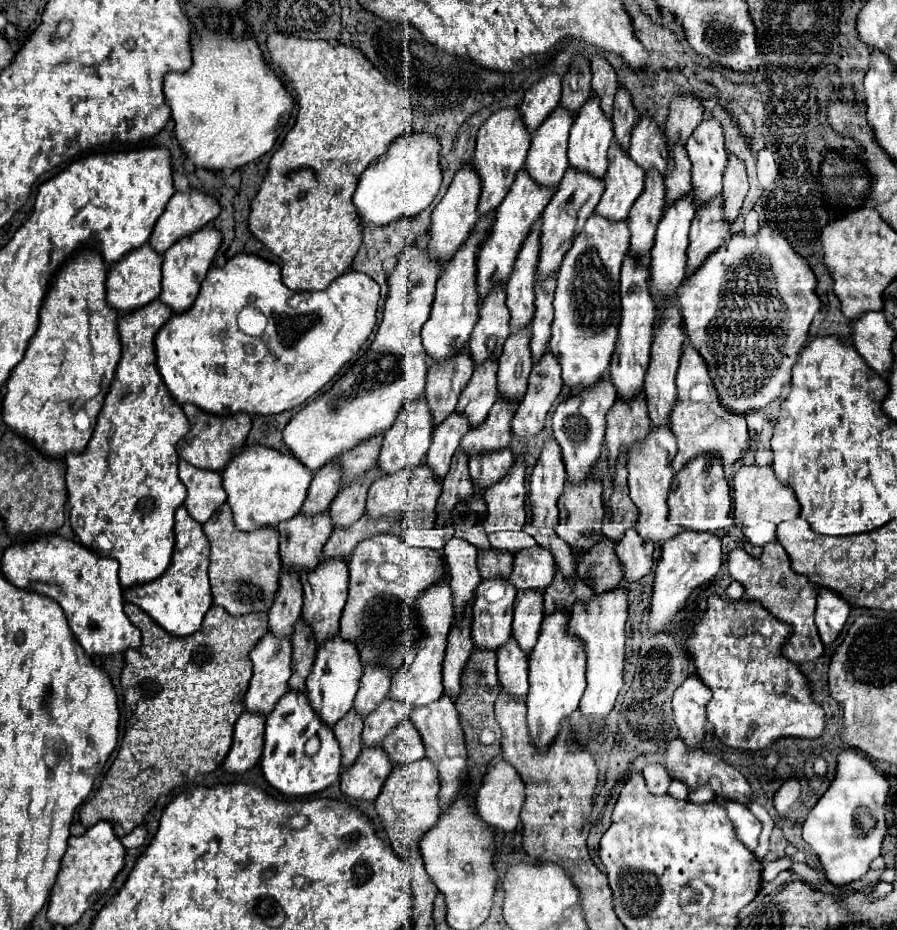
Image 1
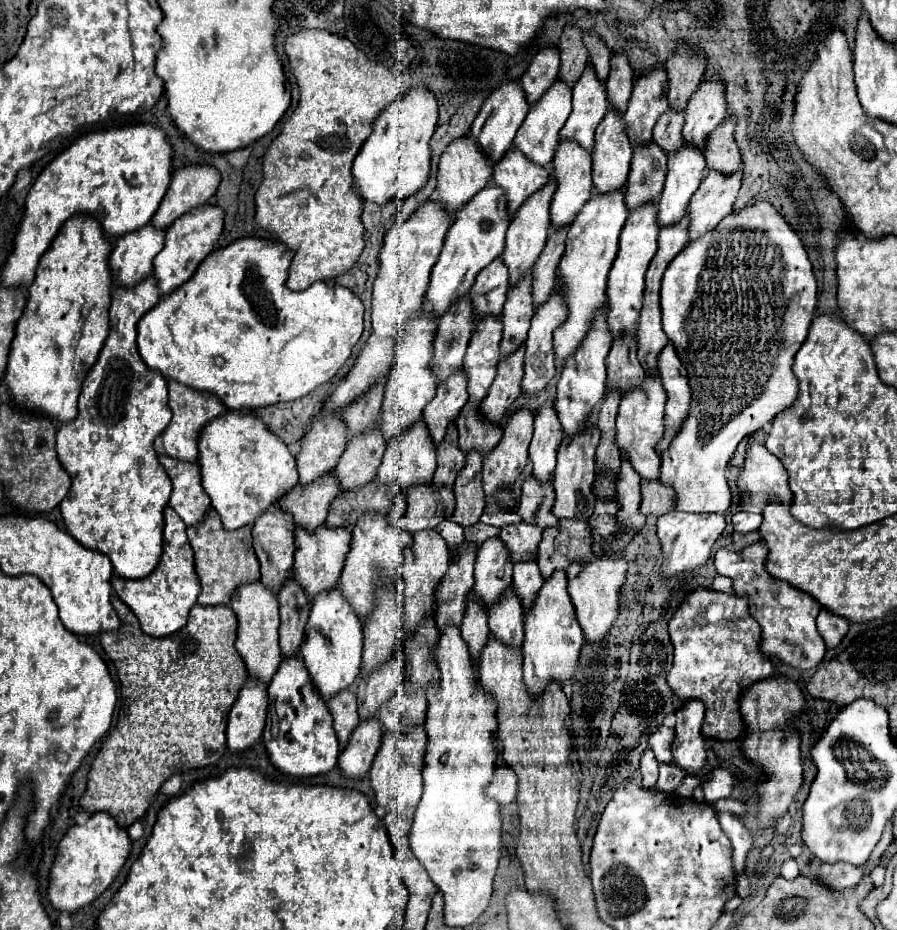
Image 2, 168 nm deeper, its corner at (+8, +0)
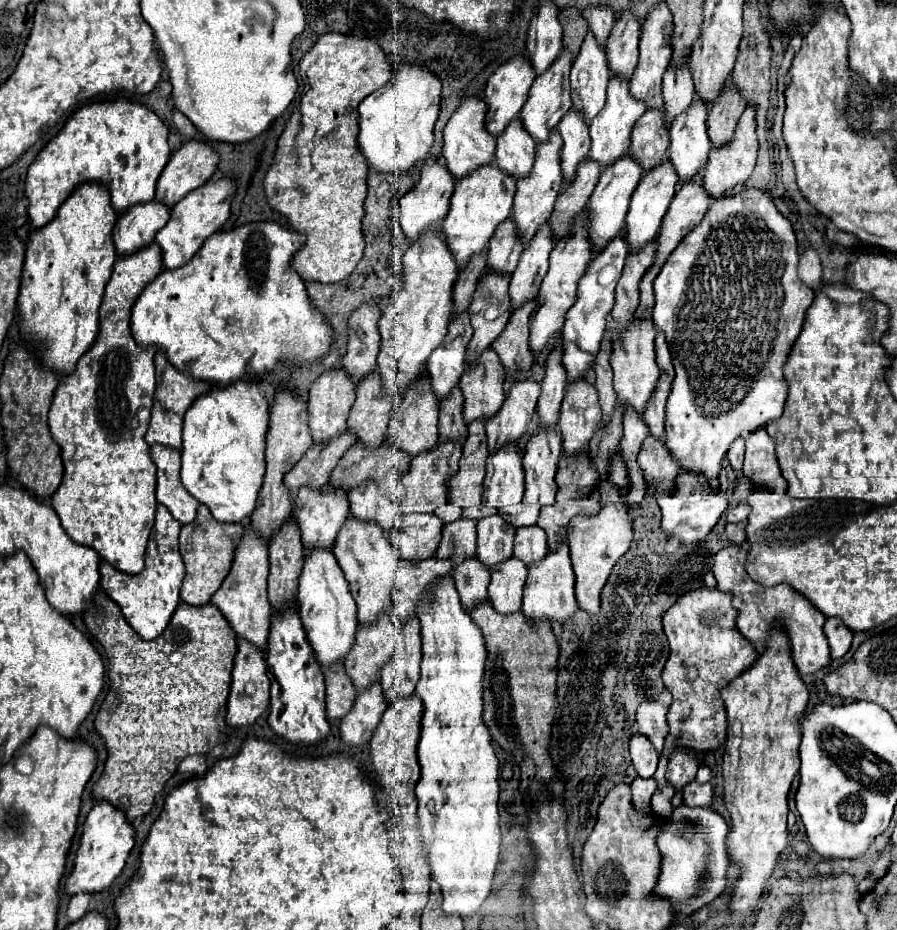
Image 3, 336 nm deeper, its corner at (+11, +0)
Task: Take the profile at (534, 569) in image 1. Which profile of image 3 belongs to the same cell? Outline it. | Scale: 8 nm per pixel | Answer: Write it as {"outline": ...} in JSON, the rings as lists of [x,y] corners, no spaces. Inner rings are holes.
{"outline":[[[516,504],[512,508],[502,508],[498,514],[502,516],[504,522],[512,524],[514,528],[528,528],[528,526],[536,524],[538,512],[540,512],[540,508],[536,508],[536,504],[532,504],[532,506]]]}

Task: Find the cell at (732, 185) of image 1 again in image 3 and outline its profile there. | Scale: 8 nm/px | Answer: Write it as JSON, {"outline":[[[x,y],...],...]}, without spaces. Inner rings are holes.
{"outline":[[[732,80],[724,86],[724,96],[720,96],[720,104],[708,112],[706,126],[708,136],[714,148],[722,148],[732,142],[738,118],[746,110],[746,102],[740,98],[736,88],[732,88]]]}

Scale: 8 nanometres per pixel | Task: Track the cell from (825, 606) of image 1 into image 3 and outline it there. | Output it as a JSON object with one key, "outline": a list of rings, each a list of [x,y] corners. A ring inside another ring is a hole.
{"outline":[[[826,618],[824,634],[828,638],[832,658],[842,658],[852,644],[852,630],[846,628],[840,618]]]}

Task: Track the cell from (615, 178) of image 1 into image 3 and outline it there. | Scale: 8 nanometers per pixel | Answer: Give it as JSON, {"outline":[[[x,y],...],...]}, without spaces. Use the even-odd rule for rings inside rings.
{"outline":[[[612,76],[610,84],[608,84],[606,104],[604,104],[604,108],[596,114],[596,118],[590,124],[590,136],[592,136],[590,160],[594,160],[600,168],[608,168],[608,166],[616,164],[628,152],[632,126],[644,114],[644,104],[640,104],[638,100],[632,100],[628,88],[630,88],[628,80],[616,80]]]}

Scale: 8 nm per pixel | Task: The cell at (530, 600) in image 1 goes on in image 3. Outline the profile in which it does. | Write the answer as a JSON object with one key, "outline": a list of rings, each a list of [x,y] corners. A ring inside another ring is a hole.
{"outline":[[[538,526],[532,528],[522,528],[516,530],[516,540],[514,540],[514,558],[522,560],[526,566],[532,566],[548,554],[546,546],[546,536],[544,530]]]}

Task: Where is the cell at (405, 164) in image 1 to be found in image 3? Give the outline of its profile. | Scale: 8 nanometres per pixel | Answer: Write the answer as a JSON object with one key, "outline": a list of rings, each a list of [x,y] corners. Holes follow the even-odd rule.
{"outline":[[[398,68],[388,86],[372,92],[358,106],[358,148],[370,170],[378,174],[406,174],[426,158],[440,112],[440,90],[442,84],[432,72],[424,72],[424,68]]]}

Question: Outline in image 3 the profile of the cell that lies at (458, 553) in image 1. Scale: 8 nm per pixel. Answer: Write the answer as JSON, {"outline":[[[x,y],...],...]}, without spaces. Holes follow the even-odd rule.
{"outline":[[[442,504],[434,510],[434,514],[444,522],[444,524],[450,524],[450,522],[456,522],[460,520],[462,516],[462,508],[456,508],[454,504]]]}

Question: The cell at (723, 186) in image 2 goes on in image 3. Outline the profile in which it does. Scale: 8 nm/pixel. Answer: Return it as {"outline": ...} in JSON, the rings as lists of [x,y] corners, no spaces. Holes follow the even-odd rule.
{"outline":[[[746,108],[738,120],[734,142],[710,152],[708,164],[704,166],[704,180],[702,180],[704,184],[702,186],[706,188],[706,192],[712,200],[718,200],[726,192],[732,192],[736,188],[736,184],[744,184],[748,180],[748,176],[752,174],[754,164],[756,164],[756,150],[758,150],[758,138],[754,134],[754,126],[756,126],[754,124],[754,108]]]}

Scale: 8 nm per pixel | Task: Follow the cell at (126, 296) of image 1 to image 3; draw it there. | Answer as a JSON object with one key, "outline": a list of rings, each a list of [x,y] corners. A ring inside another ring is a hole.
{"outline":[[[156,200],[152,204],[144,204],[140,208],[132,208],[132,212],[120,214],[112,240],[118,256],[130,256],[154,242],[154,236],[160,228],[166,226],[170,218],[168,208],[160,208]]]}

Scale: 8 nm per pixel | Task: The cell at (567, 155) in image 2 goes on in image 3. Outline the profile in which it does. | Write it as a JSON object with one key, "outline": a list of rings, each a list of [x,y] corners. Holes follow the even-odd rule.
{"outline":[[[570,110],[556,130],[564,142],[562,154],[560,154],[562,176],[564,176],[564,182],[570,184],[576,178],[578,166],[588,158],[588,150],[590,150],[588,124],[580,124],[580,116],[576,116],[576,112]]]}

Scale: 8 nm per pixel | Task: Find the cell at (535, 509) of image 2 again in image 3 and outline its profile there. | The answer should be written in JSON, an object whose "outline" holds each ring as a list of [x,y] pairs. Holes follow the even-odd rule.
{"outline":[[[536,432],[522,458],[526,474],[524,502],[538,502],[540,506],[550,506],[556,502],[556,470],[560,462],[560,432],[552,436],[540,436]]]}

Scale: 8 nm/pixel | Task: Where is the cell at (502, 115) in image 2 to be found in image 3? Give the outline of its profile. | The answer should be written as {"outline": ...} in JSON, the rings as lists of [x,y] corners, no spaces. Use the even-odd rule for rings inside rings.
{"outline":[[[524,56],[508,60],[508,64],[502,64],[490,76],[482,100],[488,106],[486,130],[492,136],[502,134],[518,116],[534,78],[536,76],[532,76],[532,68],[528,68],[528,60],[524,60]]]}

